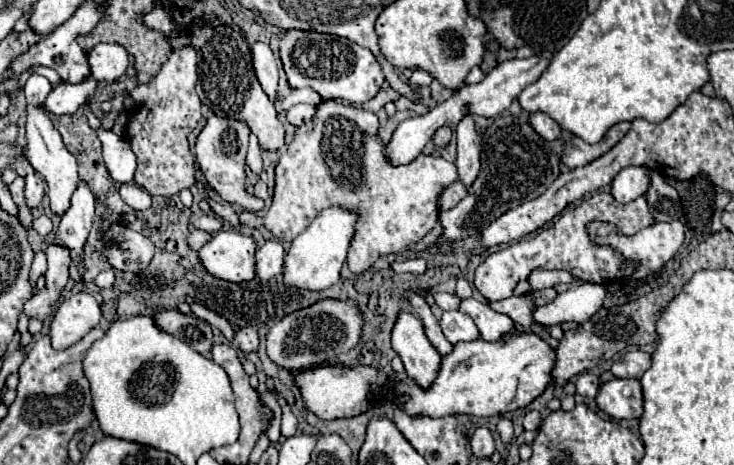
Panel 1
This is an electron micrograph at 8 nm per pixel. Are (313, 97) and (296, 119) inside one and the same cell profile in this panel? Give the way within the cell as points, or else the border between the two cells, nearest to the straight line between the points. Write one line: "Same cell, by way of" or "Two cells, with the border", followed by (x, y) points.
Two cells, with the border (286, 113), (294, 105), (300, 103), (315, 105), (316, 107)

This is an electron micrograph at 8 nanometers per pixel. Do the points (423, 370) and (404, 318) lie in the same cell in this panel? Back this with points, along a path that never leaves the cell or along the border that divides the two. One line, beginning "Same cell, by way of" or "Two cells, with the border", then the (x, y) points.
Same cell, by way of (418, 345)

